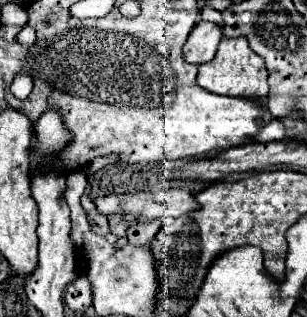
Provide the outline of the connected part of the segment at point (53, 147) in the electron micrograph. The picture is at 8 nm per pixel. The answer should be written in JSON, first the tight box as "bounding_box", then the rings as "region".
{"bounding_box":[36,110,70,156],"region":[[[48,110],[36,122],[36,138],[38,138],[38,150],[44,156],[52,156],[58,154],[64,146],[68,146],[70,132],[64,128],[62,116],[54,110]]]}

